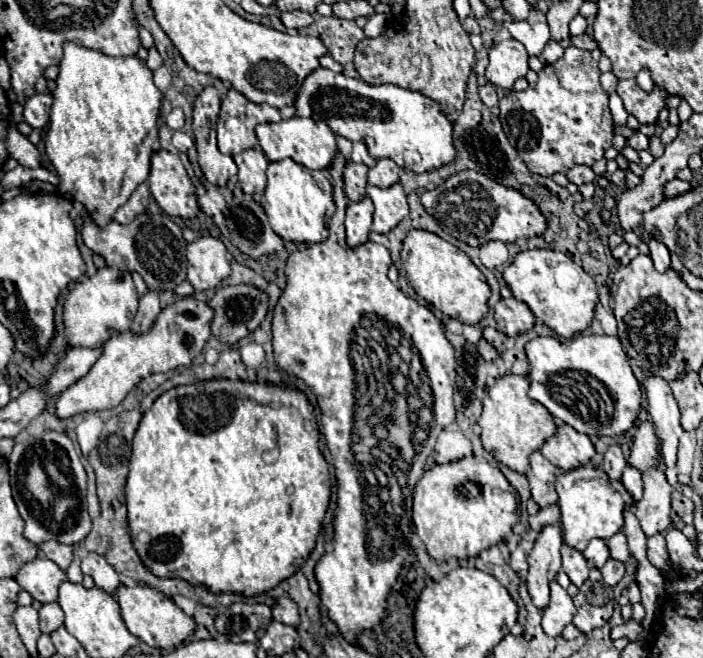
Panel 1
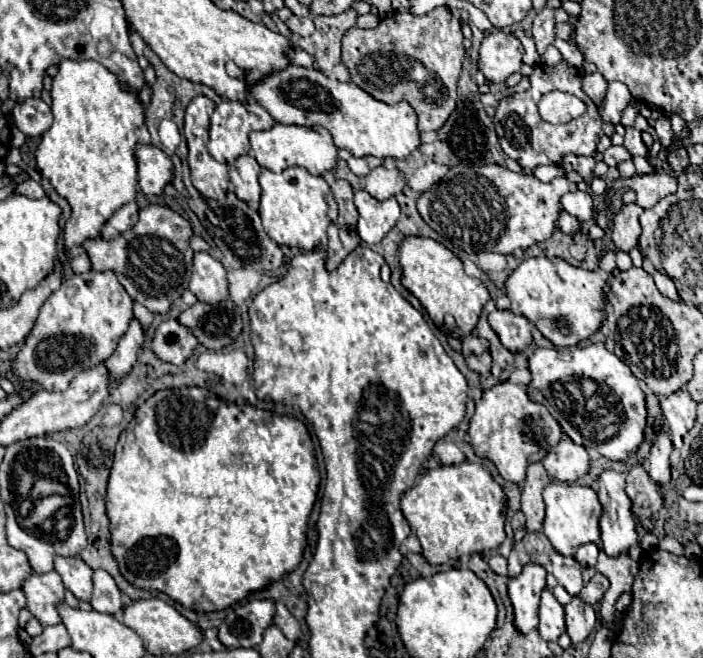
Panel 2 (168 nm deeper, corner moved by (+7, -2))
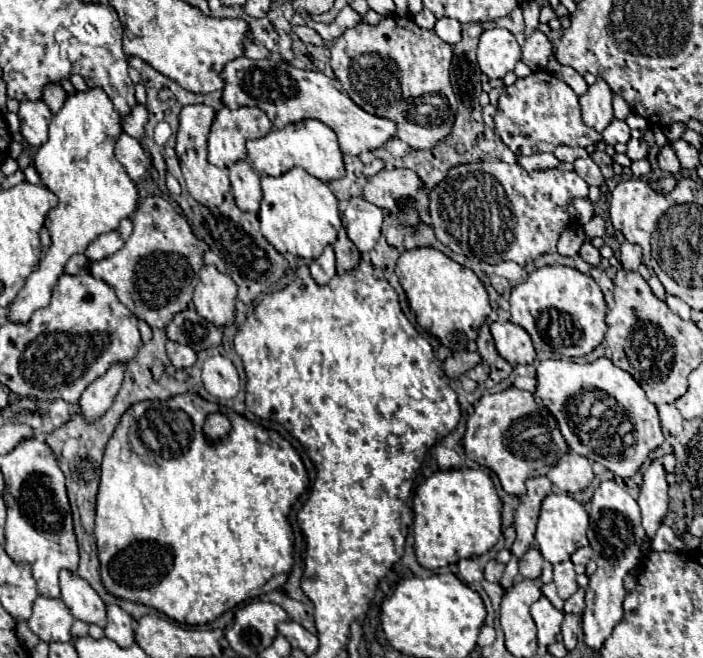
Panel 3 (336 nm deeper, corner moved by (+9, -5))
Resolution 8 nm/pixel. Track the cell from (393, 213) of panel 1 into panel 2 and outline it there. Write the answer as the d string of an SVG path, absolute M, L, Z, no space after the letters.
M357 190L355 192L355 208L359 214L357 234L369 246L381 242L383 236L399 220L399 204L395 198L379 202L369 192Z

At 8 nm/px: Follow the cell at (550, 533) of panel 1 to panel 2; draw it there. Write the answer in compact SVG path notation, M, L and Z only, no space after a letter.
M527 564L521 576L511 578L507 586L509 600L513 604L515 628L521 634L529 634L537 628L537 612L539 612L539 596L545 588L547 570L537 564Z

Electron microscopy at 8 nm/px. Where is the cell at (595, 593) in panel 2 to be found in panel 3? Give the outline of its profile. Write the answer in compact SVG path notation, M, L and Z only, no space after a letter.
M579 587L575 591L575 595L571 595L567 601L565 601L565 613L575 613L575 615L581 615L585 611L585 593L587 589Z

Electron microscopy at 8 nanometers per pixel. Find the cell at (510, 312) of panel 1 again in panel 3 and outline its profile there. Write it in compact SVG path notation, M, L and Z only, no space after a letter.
M511 321L491 323L491 335L495 339L495 347L503 359L507 359L513 367L519 363L533 363L535 349L527 331Z

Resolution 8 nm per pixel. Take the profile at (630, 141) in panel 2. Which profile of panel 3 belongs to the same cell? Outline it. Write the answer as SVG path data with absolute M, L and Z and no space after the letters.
M629 139L629 143L627 143L627 157L631 159L631 161L635 161L635 159L645 159L647 157L647 143L645 141L641 141L641 139Z

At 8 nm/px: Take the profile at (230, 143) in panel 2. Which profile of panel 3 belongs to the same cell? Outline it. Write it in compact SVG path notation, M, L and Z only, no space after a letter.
M221 107L215 115L211 131L209 131L209 163L223 169L223 167L233 165L235 161L245 159L247 157L245 141L259 139L259 137L267 135L271 129L273 129L273 123L259 107L239 107L239 109Z

